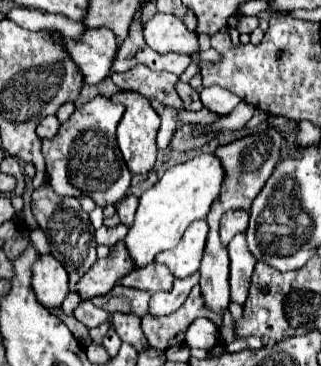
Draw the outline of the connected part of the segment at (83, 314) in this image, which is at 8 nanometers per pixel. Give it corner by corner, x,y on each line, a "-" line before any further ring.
84,301
76,311
74,311
76,319
82,321
88,329
92,327
98,327
100,323
110,323
110,313
96,307
92,301

